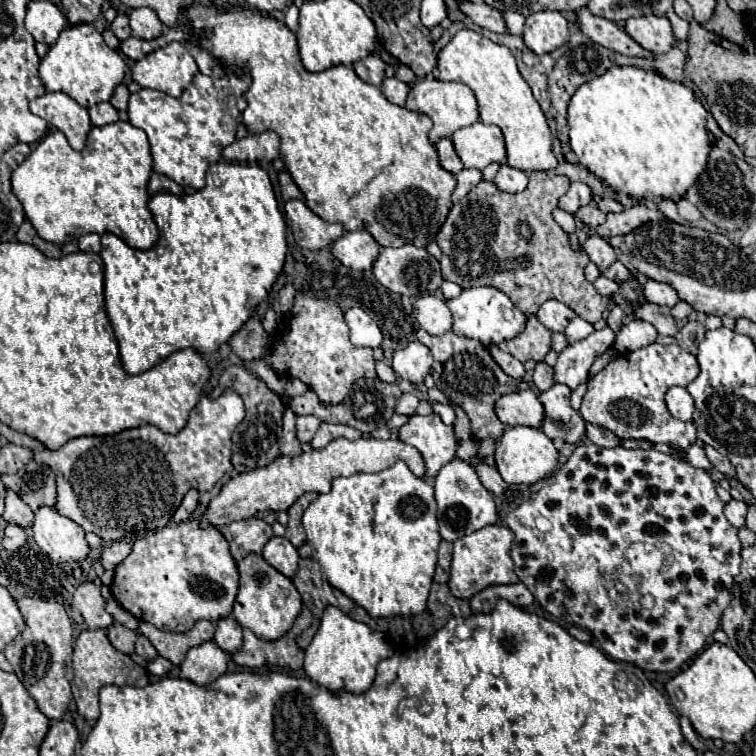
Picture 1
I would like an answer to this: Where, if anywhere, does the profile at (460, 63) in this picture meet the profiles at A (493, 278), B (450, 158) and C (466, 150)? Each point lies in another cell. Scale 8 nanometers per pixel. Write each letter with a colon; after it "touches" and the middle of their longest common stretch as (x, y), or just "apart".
A: touches (540, 170)
B: apart
C: touches (501, 132)

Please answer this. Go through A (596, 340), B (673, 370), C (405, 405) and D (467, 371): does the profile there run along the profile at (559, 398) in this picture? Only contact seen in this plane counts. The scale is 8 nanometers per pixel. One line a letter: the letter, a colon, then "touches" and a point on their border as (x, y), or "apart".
A: touches (564, 385)
B: touches (581, 416)
C: apart
D: apart

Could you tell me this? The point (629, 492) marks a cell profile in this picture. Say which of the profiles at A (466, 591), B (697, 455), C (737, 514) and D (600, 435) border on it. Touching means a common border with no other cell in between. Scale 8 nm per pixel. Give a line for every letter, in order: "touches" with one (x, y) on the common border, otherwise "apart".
A: touches (510, 550)
B: touches (698, 467)
C: touches (728, 520)
D: touches (600, 446)

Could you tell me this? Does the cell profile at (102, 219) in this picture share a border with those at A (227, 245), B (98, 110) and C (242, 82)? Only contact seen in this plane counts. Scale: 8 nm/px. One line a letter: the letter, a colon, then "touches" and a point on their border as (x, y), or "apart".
A: touches (138, 248)
B: touches (105, 124)
C: touches (147, 140)

